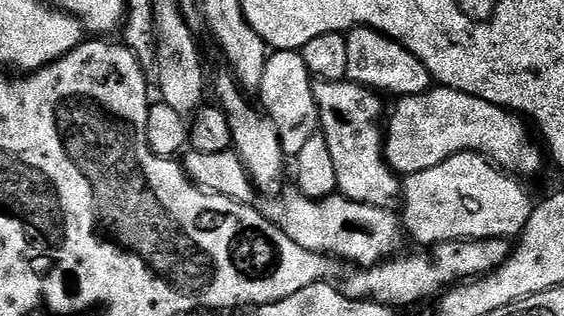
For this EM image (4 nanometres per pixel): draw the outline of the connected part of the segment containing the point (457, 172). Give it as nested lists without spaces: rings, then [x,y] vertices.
[[[475,150],[462,151],[425,171],[407,176],[402,187],[402,219],[407,230],[418,239],[436,237],[516,237],[523,231],[532,216],[534,199],[524,192],[519,178],[511,179],[489,156]]]

